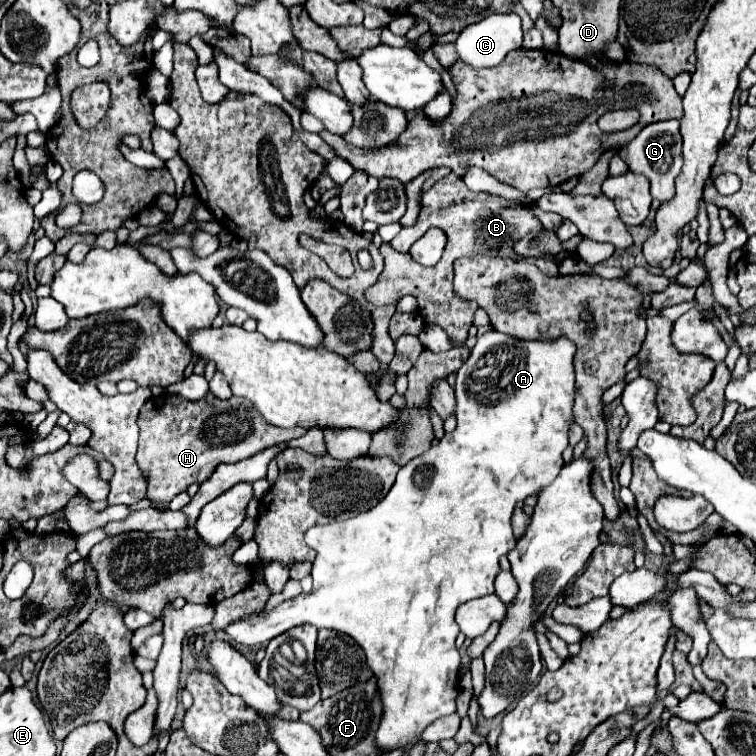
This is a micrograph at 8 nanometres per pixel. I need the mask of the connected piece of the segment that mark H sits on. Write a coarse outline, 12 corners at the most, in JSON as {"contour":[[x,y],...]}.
{"contour":[[160,395],[138,417],[154,509],[304,429],[244,399]]}

